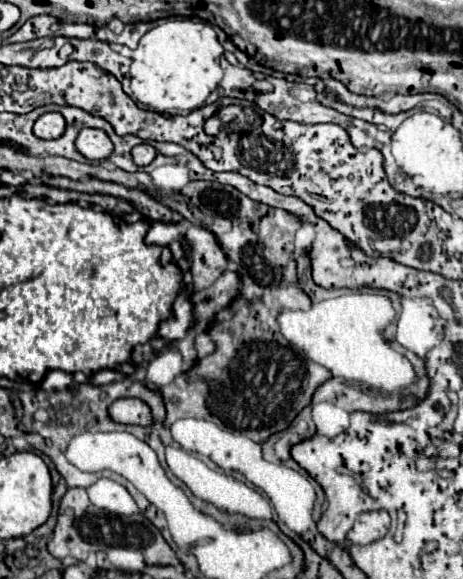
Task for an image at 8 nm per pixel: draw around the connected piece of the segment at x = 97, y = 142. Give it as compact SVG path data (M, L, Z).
M82 128L76 138L76 150L88 160L104 160L112 154L112 142L106 132L96 128Z

